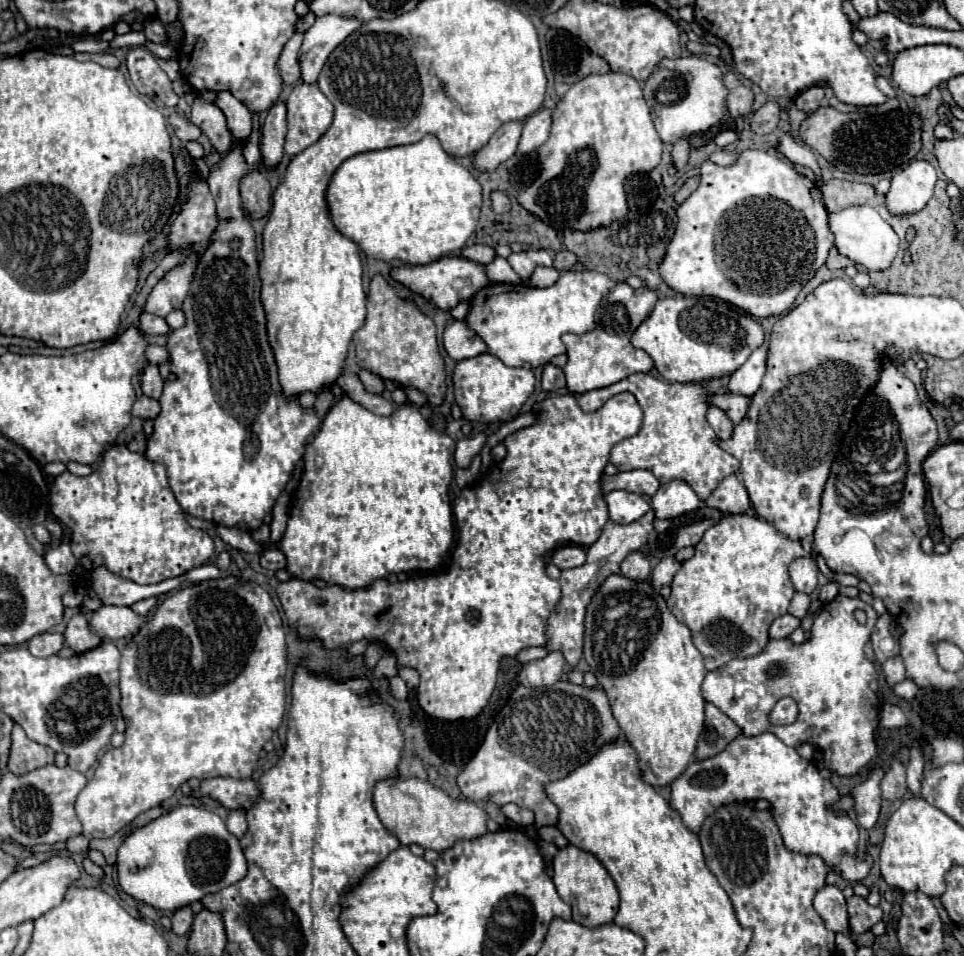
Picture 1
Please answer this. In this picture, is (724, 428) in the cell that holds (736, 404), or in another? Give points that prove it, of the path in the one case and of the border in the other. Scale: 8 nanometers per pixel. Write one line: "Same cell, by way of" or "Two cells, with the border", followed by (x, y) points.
Two cells, with the border (711, 406), (716, 406), (718, 407), (718, 409), (724, 411), (724, 413), (726, 413), (726, 415), (732, 420), (732, 423), (734, 423), (735, 426)

